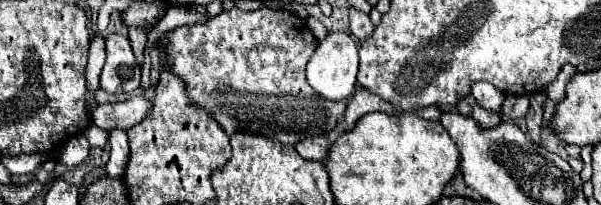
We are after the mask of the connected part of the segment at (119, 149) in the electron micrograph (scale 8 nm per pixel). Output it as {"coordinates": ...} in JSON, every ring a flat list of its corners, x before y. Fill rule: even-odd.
{"coordinates":[[111,129,109,131,109,145,111,145,111,157,105,165,107,175,112,178,121,177,121,171,129,159,129,141,123,129]]}

